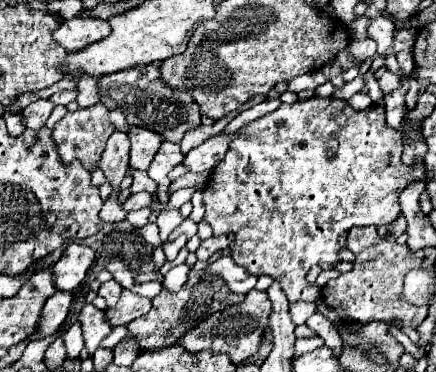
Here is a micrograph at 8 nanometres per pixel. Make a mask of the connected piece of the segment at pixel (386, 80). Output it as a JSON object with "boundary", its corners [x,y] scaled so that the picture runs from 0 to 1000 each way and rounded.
{"boundary":[[[888,188],[888,194],[874,204],[869,231],[874,231],[874,242],[878,242],[883,253],[892,253],[892,247],[901,247],[901,242],[911,242],[911,237],[920,231],[920,215],[915,215],[911,199],[901,199],[901,194]]]}

